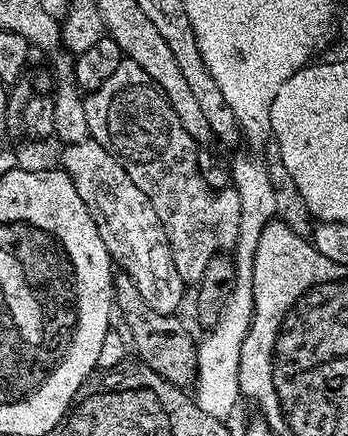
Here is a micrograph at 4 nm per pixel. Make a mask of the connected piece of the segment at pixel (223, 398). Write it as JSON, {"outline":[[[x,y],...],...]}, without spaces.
{"outline":[[[246,162],[239,170],[232,174],[232,186],[237,190],[242,201],[242,223],[238,233],[236,247],[236,261],[238,275],[236,288],[232,292],[232,300],[228,300],[220,320],[209,331],[206,339],[197,343],[198,365],[196,367],[196,385],[192,390],[199,408],[208,412],[208,416],[229,419],[229,414],[240,403],[238,393],[238,369],[240,368],[240,350],[244,344],[244,336],[248,336],[248,328],[252,324],[254,315],[254,289],[252,288],[252,268],[254,267],[254,253],[260,240],[260,232],[269,222],[275,221],[278,210],[278,194],[274,191],[274,182],[270,174],[262,166],[253,166]]]}

